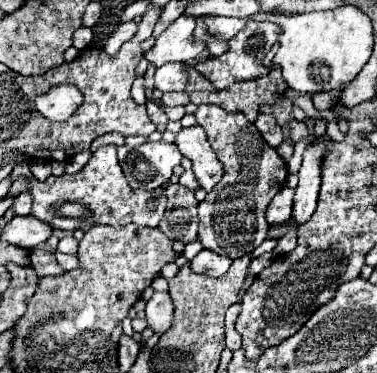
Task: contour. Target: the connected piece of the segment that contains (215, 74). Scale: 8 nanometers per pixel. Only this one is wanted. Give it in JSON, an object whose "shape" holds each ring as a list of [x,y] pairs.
{"shape":[[[248,22],[232,40],[230,40],[230,48],[222,54],[214,58],[214,64],[204,64],[200,66],[200,62],[196,64],[196,70],[200,74],[204,74],[214,86],[216,90],[222,90],[234,82],[242,82],[242,80],[254,80],[258,76],[264,76],[268,72],[268,68],[264,68],[262,60],[268,54],[268,50],[272,48],[272,44],[276,42],[278,36],[278,26],[272,22]]]}

